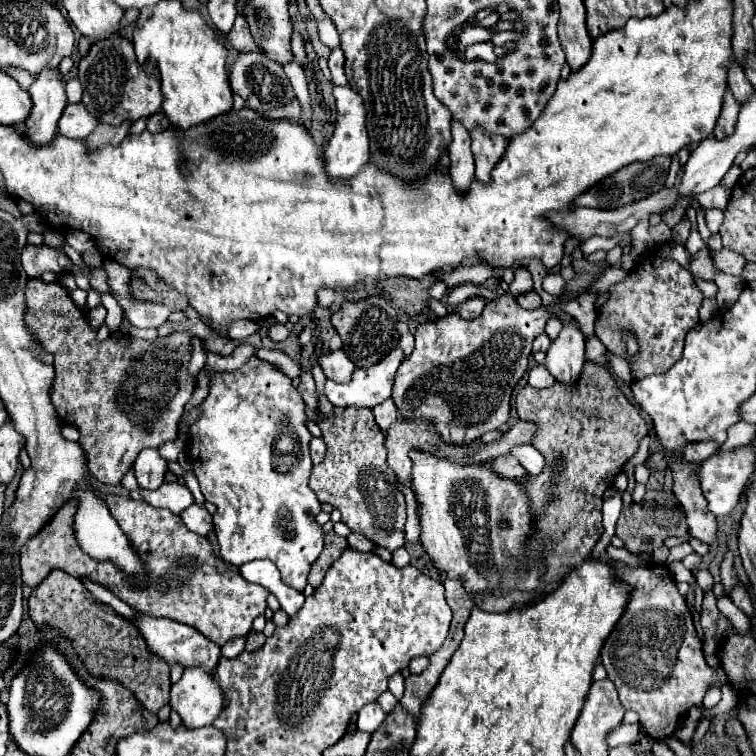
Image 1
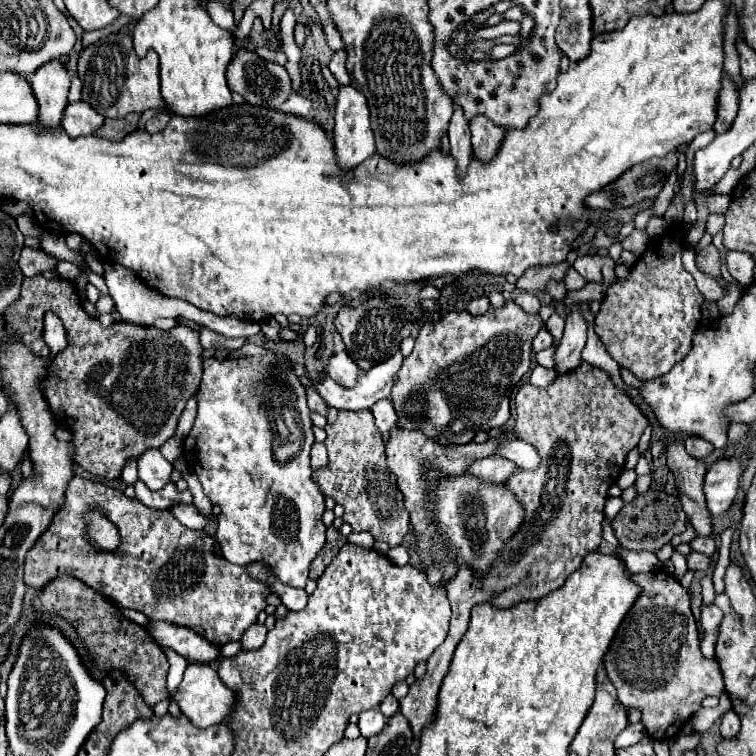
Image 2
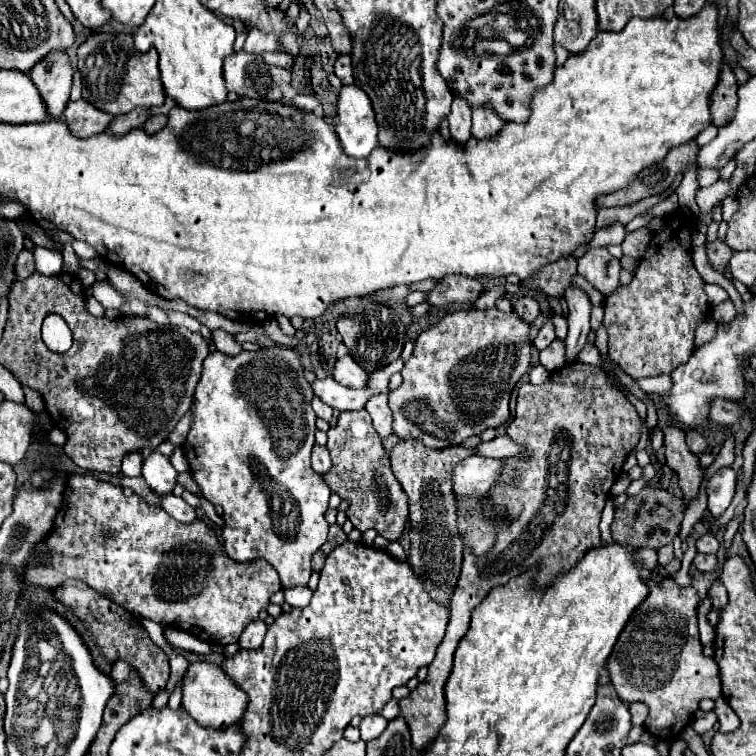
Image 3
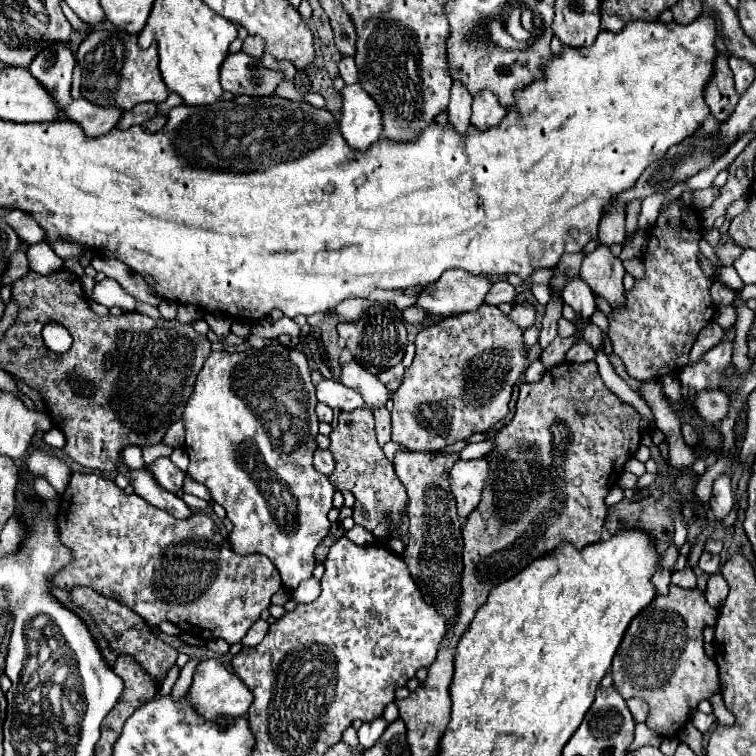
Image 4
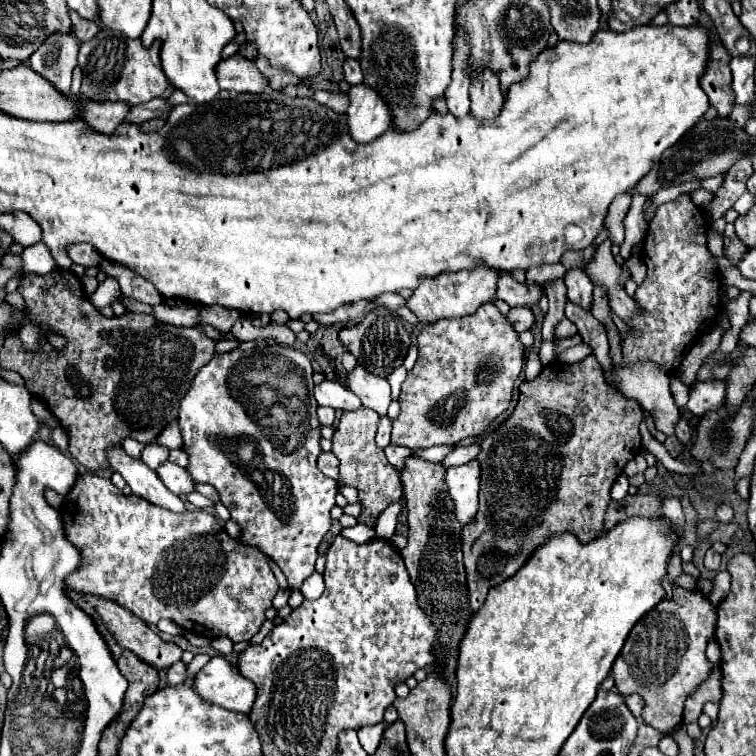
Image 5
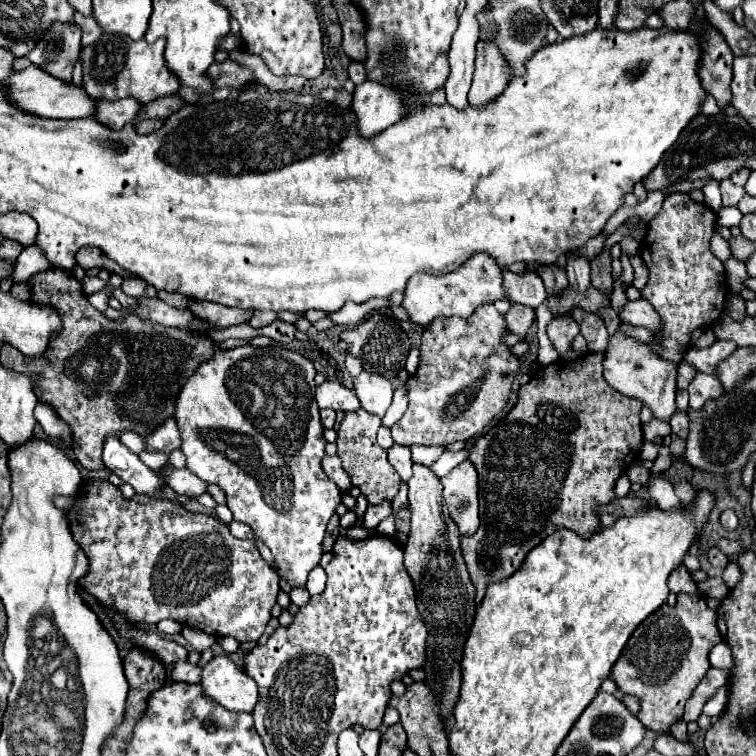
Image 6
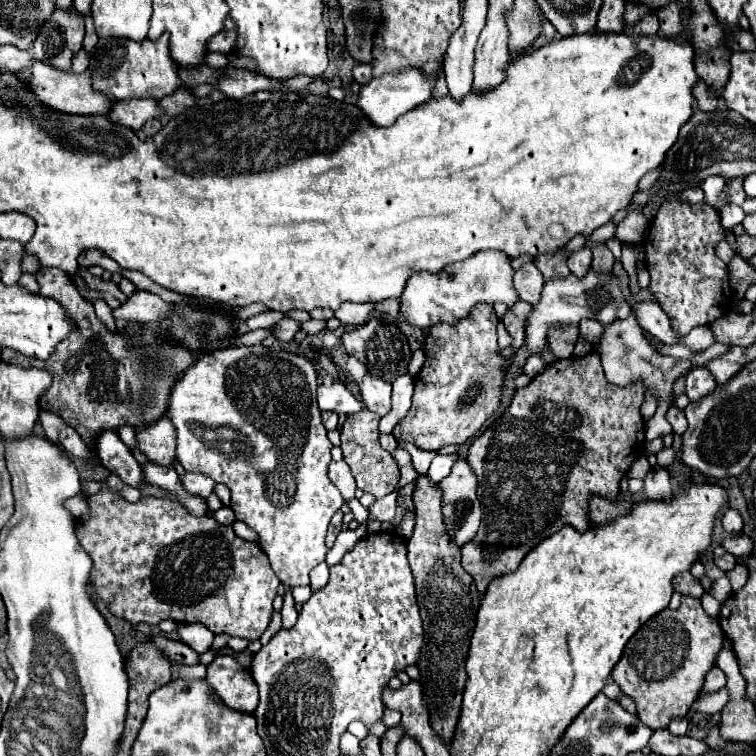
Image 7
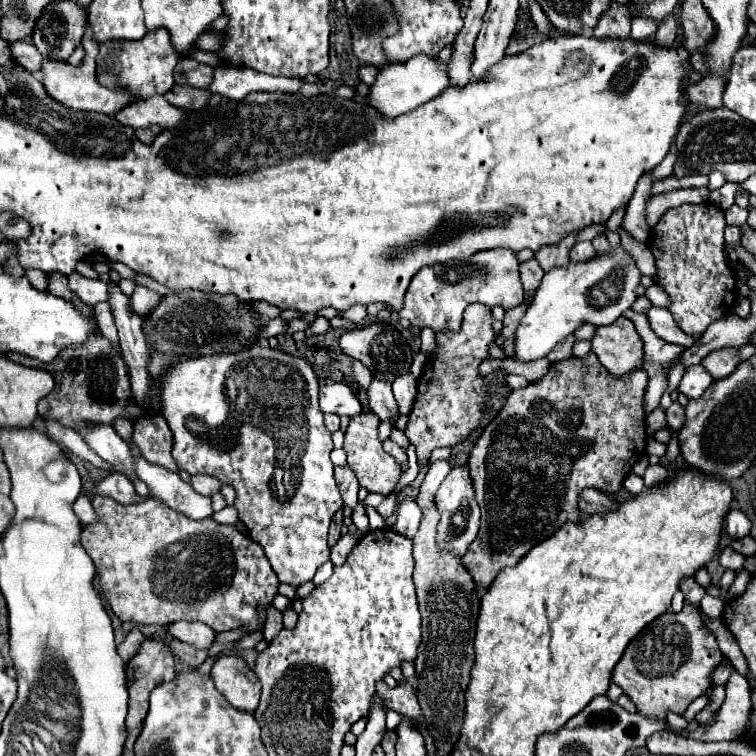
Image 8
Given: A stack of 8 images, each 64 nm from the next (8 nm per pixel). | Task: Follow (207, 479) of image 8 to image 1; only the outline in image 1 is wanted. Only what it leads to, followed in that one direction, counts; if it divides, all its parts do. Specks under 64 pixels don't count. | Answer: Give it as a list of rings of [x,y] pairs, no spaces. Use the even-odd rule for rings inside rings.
[[[152,448],[142,450],[132,468],[138,480],[138,486],[144,490],[156,490],[164,482],[164,472],[168,470],[166,460],[158,454],[158,450],[152,450]]]

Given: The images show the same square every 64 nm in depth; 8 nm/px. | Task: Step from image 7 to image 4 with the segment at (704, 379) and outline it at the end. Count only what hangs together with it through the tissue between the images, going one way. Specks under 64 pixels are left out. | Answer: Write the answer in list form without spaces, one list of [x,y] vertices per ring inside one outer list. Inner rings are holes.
[[[700,392],[696,396],[696,414],[708,424],[718,424],[728,416],[730,398],[724,392]]]

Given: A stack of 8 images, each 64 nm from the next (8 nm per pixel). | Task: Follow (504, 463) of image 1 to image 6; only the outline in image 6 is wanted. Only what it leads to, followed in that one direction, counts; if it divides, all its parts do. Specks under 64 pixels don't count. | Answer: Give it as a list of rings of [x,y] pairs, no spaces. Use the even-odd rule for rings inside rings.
[[[470,460],[456,466],[442,478],[444,500],[460,534],[474,534],[478,528],[478,474]]]

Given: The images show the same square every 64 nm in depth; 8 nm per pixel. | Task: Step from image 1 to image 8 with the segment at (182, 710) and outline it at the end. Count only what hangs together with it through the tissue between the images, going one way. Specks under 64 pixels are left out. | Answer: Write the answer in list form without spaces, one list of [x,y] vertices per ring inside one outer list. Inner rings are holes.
[[[218,656],[210,676],[216,690],[238,710],[254,712],[260,700],[260,682],[240,656]]]

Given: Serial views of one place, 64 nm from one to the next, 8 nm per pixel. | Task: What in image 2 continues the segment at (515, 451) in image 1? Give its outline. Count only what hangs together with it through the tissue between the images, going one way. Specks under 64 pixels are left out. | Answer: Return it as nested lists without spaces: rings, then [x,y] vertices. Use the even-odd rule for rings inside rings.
[[[514,440],[510,444],[502,444],[500,452],[496,452],[498,456],[504,456],[512,462],[516,462],[520,468],[536,468],[540,464],[540,456],[538,450],[532,444],[526,444],[524,440]]]

